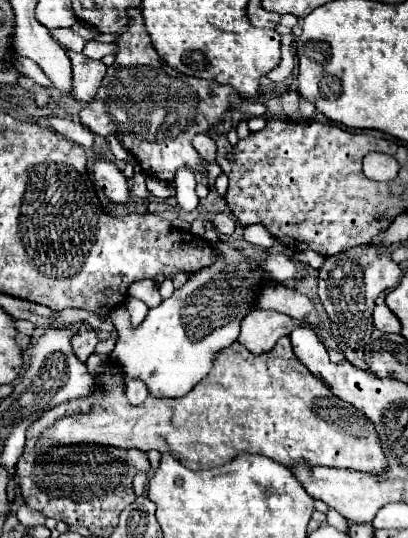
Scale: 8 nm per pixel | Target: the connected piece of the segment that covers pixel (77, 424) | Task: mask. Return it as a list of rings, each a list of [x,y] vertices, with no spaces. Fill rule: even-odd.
[[[281,338],[277,346],[267,354],[251,354],[243,344],[233,342],[229,348],[221,350],[215,358],[213,370],[183,398],[147,398],[141,406],[131,406],[125,396],[123,374],[117,364],[111,364],[105,374],[95,378],[95,406],[87,414],[73,414],[55,422],[47,428],[39,440],[37,450],[45,452],[51,446],[75,444],[75,442],[93,442],[115,448],[139,448],[143,452],[159,450],[173,454],[179,460],[185,460],[185,466],[191,470],[209,470],[223,466],[229,460],[241,454],[259,454],[267,456],[287,468],[293,468],[299,462],[327,468],[349,468],[365,474],[385,474],[387,458],[381,450],[379,436],[373,422],[351,404],[335,398],[327,386],[315,378],[293,354],[289,338]]]

